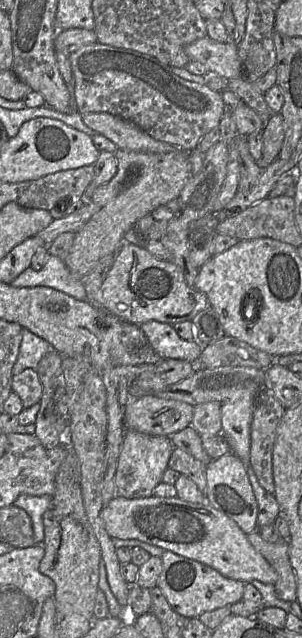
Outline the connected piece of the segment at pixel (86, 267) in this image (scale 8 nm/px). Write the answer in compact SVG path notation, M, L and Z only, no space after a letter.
M174 150L163 154L126 151L115 152L117 172L106 184L98 187L90 197L98 210L74 235L72 247L63 260L69 271L79 278L85 277L104 256L117 253L124 234L136 222L159 206L177 199L191 176L187 152Z

